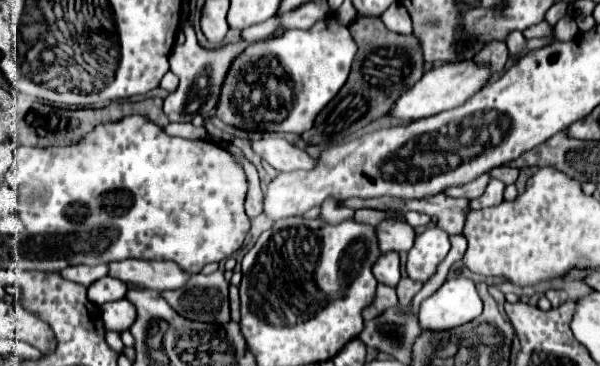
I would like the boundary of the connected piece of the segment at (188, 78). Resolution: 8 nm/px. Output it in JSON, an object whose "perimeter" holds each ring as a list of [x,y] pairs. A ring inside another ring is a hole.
{"perimeter":[[[191,26],[185,30],[185,38],[187,40],[183,44],[173,48],[173,54],[169,58],[171,72],[177,74],[181,80],[179,88],[171,92],[163,104],[163,112],[167,114],[169,122],[191,122],[195,114],[209,114],[217,104],[219,88],[221,88],[221,82],[225,78],[229,64],[233,62],[237,54],[241,54],[249,46],[247,42],[239,42],[239,44],[227,44],[217,50],[205,50],[197,44],[195,30]]]}

